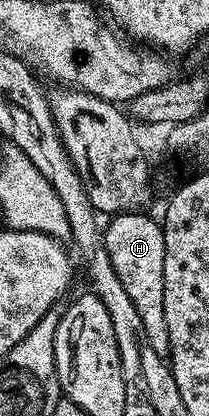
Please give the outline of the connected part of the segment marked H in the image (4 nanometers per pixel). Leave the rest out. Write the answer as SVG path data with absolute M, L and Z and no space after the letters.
M144 211L123 212L112 217L113 221L105 224L105 245L107 254L111 254L111 266L123 282L123 290L135 302L139 310L139 319L143 321L143 330L147 330L147 342L155 354L163 357L169 355L167 338L167 314L163 311L163 258L165 257L165 229Z

